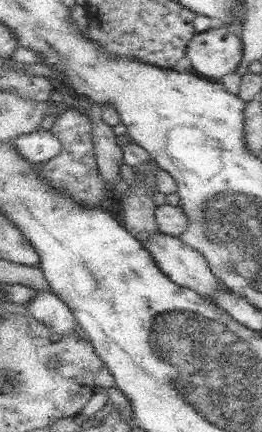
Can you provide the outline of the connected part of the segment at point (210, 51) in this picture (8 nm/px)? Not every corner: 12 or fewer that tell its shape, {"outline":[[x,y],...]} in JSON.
{"outline":[[229,25],[197,33],[188,57],[207,79],[237,73],[245,43]]}

